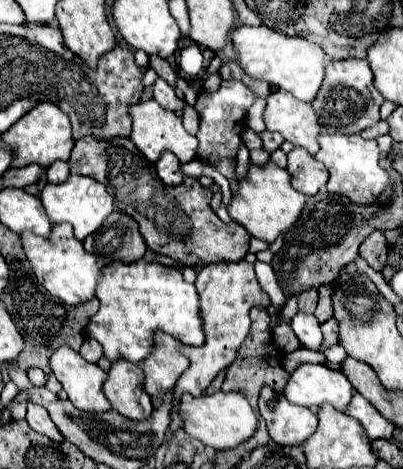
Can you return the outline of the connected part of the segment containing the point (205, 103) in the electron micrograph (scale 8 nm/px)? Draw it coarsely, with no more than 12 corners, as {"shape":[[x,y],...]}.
{"shape":[[242,82],[200,90],[198,158],[234,158],[256,96]]}

